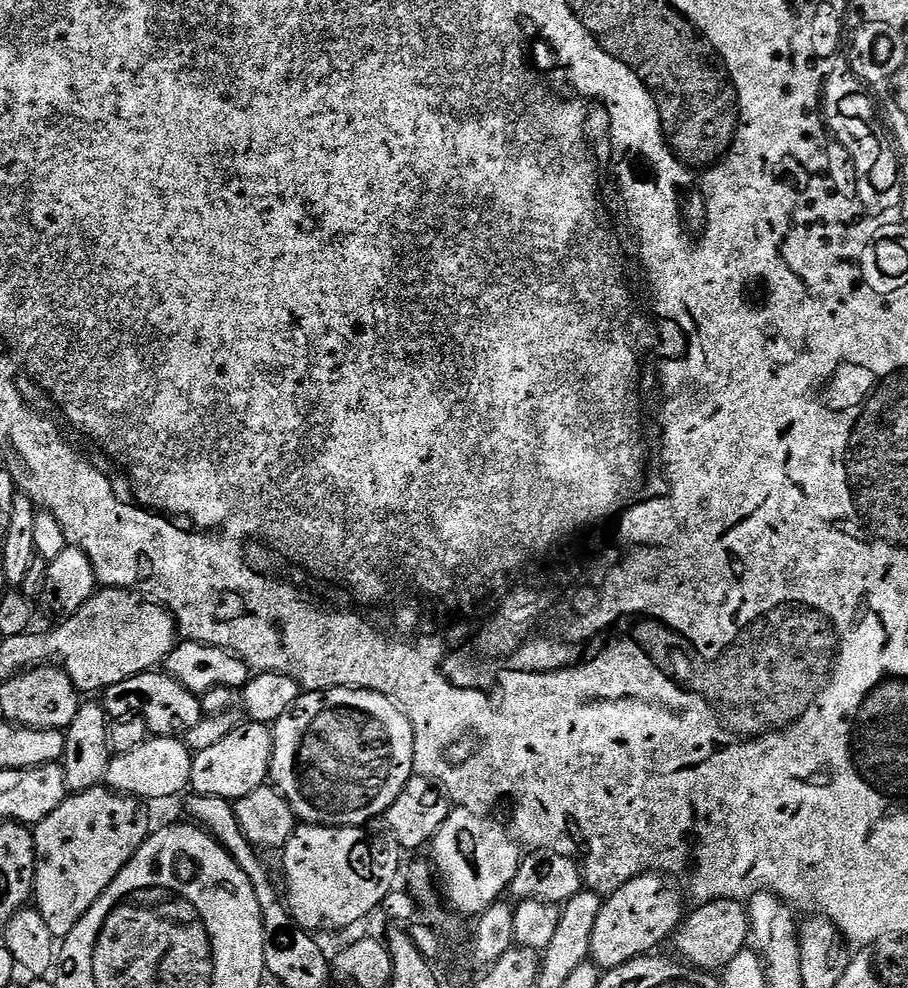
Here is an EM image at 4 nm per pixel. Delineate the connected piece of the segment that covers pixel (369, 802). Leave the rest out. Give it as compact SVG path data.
M330 688L327 692L305 691L278 718L272 728L272 770L271 783L285 796L294 810L297 821L306 824L323 824L326 828L358 828L367 825L367 820L375 816L383 817L388 807L402 794L406 782L414 774L414 730L406 718L406 714L395 700L383 696L381 692L372 692L368 688Z

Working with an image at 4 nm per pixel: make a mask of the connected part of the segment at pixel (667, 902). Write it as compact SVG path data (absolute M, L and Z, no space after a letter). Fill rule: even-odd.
M660 874L639 876L623 884L601 903L598 920L594 922L590 953L590 960L599 969L617 968L637 956L655 953L659 949L656 947L680 927L686 915L685 897L679 887L667 888L664 880Z

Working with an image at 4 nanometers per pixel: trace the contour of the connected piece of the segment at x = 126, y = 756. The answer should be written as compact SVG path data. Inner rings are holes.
M149 735L142 746L129 752L117 752L104 775L104 784L114 792L135 796L137 800L168 800L179 792L187 793L192 783L192 757L194 753L178 736Z

